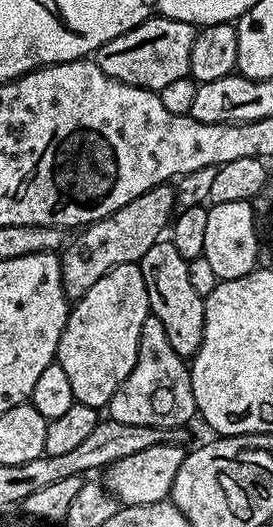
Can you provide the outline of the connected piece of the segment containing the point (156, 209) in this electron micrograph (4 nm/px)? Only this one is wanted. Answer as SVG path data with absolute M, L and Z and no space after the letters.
M170 185L154 187L136 201L116 209L108 217L89 224L77 234L79 236L72 243L67 242L60 255L62 287L66 291L67 300L81 299L84 293L88 293L88 289L92 289L92 285L96 285L96 281L100 281L100 277L104 277L116 265L142 260L144 253L148 253L148 249L152 249L152 245L163 238L175 214L175 192L175 188Z

